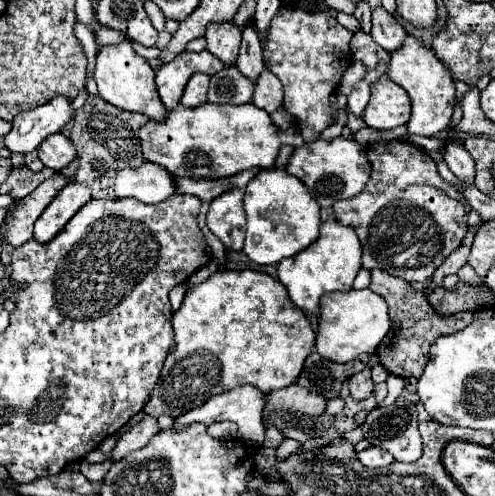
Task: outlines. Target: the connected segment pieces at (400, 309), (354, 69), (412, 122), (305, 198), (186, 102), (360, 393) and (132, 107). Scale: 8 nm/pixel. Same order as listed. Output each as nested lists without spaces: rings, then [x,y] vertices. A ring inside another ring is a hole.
[[[380,268],[372,270],[372,282],[370,282],[370,290],[380,294],[388,308],[390,308],[390,320],[392,320],[392,328],[386,336],[386,340],[382,340],[378,352],[380,364],[396,376],[402,378],[420,378],[424,372],[424,366],[428,364],[428,352],[432,342],[436,342],[440,336],[446,334],[454,334],[462,328],[466,328],[472,322],[472,312],[460,312],[460,314],[452,314],[452,316],[438,316],[436,312],[432,312],[428,300],[422,296],[422,292],[412,292],[410,284],[388,276],[388,272],[382,272]]]
[[[352,62],[352,66],[346,70],[346,74],[342,76],[342,82],[340,82],[342,94],[348,96],[348,94],[352,92],[352,86],[354,86],[358,80],[362,80],[364,74],[366,74],[364,64],[362,64],[362,62]]]
[[[408,36],[402,44],[400,52],[392,52],[388,78],[392,78],[396,84],[400,84],[410,100],[412,100],[412,116],[408,120],[408,132],[416,136],[436,136],[442,130],[446,130],[452,122],[454,112],[454,80],[450,72],[440,64],[440,60],[434,56],[432,50],[424,48],[420,40],[414,36]]]
[[[286,168],[260,170],[244,188],[244,210],[248,222],[242,250],[256,264],[278,264],[282,258],[294,256],[318,240],[322,224],[320,206],[308,196],[304,184],[288,174]]]
[[[194,74],[190,78],[190,82],[186,84],[186,90],[182,94],[182,100],[180,104],[186,106],[186,108],[196,108],[200,104],[206,102],[206,92],[208,92],[208,82],[210,82],[210,76],[208,74]]]
[[[364,368],[362,372],[354,374],[350,380],[348,380],[348,388],[350,388],[350,396],[360,402],[360,400],[366,400],[372,390],[374,390],[374,384],[370,380],[370,368]]]
[[[120,42],[114,46],[104,46],[96,56],[96,70],[94,80],[98,84],[98,94],[106,102],[110,102],[116,108],[124,108],[128,112],[140,112],[148,116],[150,120],[164,122],[166,120],[166,108],[158,96],[156,84],[154,84],[154,70],[148,66],[148,62],[138,56],[130,42]]]

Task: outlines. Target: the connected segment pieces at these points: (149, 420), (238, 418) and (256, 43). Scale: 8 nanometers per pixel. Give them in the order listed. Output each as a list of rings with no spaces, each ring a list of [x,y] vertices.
[[[146,416],[138,426],[134,426],[132,430],[128,430],[128,432],[118,440],[118,444],[116,444],[116,448],[112,450],[112,456],[110,456],[110,458],[112,458],[112,460],[122,460],[124,456],[128,456],[128,454],[132,454],[132,452],[144,448],[144,446],[152,440],[152,436],[156,436],[156,432],[160,432],[156,418]]]
[[[242,386],[242,388],[234,388],[230,392],[224,392],[220,396],[212,396],[204,406],[194,408],[190,412],[186,412],[184,416],[178,416],[172,424],[172,430],[180,430],[186,428],[194,422],[200,422],[204,426],[210,426],[214,422],[236,422],[238,424],[238,440],[244,440],[252,446],[260,446],[264,442],[264,422],[262,422],[262,408],[264,408],[264,392],[260,392],[254,386]]]
[[[248,24],[242,34],[242,44],[240,44],[240,54],[236,60],[236,68],[248,76],[250,80],[256,80],[258,74],[262,72],[262,46],[258,38],[258,30],[254,24]]]

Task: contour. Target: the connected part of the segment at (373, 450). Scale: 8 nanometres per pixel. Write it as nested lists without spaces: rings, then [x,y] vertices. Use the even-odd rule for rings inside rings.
[[[370,446],[362,452],[358,452],[358,458],[368,468],[382,468],[382,466],[388,466],[388,464],[394,462],[390,452],[384,452],[382,448],[376,448],[376,446]]]

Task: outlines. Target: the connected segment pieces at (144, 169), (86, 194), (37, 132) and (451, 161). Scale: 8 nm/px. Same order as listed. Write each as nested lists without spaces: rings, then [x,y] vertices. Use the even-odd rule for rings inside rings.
[[[144,162],[138,168],[126,168],[116,176],[116,198],[136,198],[144,204],[158,204],[176,194],[176,180],[160,164]]]
[[[68,184],[64,186],[58,196],[50,202],[50,206],[44,210],[44,214],[34,224],[34,240],[40,244],[50,242],[70,220],[72,216],[92,200],[92,194],[88,186],[82,184]]]
[[[56,96],[56,100],[50,100],[40,108],[20,112],[12,122],[12,130],[4,136],[4,144],[10,152],[28,154],[36,150],[46,136],[60,132],[72,116],[72,100],[68,100],[68,96]]]
[[[452,142],[446,144],[446,156],[444,156],[448,168],[454,172],[456,178],[464,180],[466,184],[474,184],[474,176],[476,176],[476,164],[472,160],[472,156],[466,152],[464,146],[456,146]]]

